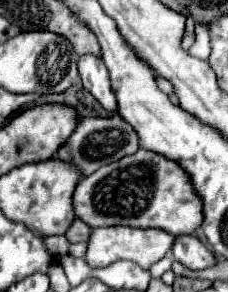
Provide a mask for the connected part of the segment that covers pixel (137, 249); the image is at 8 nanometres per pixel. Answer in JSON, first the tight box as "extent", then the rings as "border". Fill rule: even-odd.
{"extent":[86,226,174,270],"border":[[[110,226],[110,228],[94,228],[88,238],[88,250],[86,250],[86,264],[94,268],[104,268],[116,260],[130,260],[148,270],[154,262],[164,258],[172,244],[174,236],[166,234],[164,230],[142,230],[142,228],[130,228],[130,226]]]}

